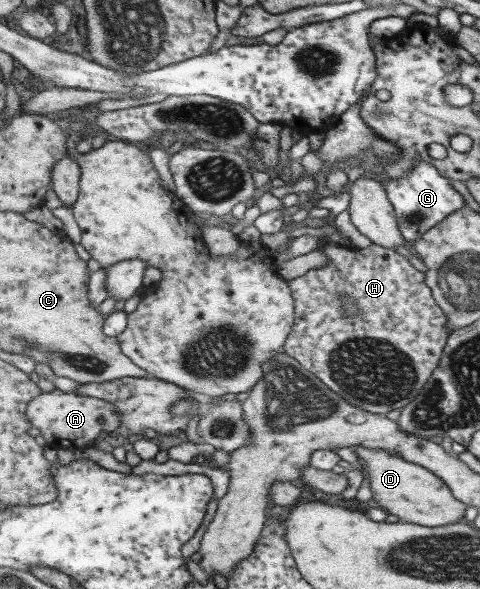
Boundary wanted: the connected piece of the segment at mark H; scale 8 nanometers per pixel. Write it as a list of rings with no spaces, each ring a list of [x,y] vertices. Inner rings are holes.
[[[371,244],[355,251],[320,245],[317,250],[327,257],[324,267],[311,269],[306,275],[289,281],[297,312],[294,313],[293,331],[286,339],[285,352],[295,357],[308,372],[317,375],[328,389],[358,409],[385,414],[403,408],[418,395],[438,365],[449,334],[446,317],[425,284],[424,274],[417,271],[406,257],[380,245]],[[339,295],[356,301],[356,317],[346,319],[341,312]]]

